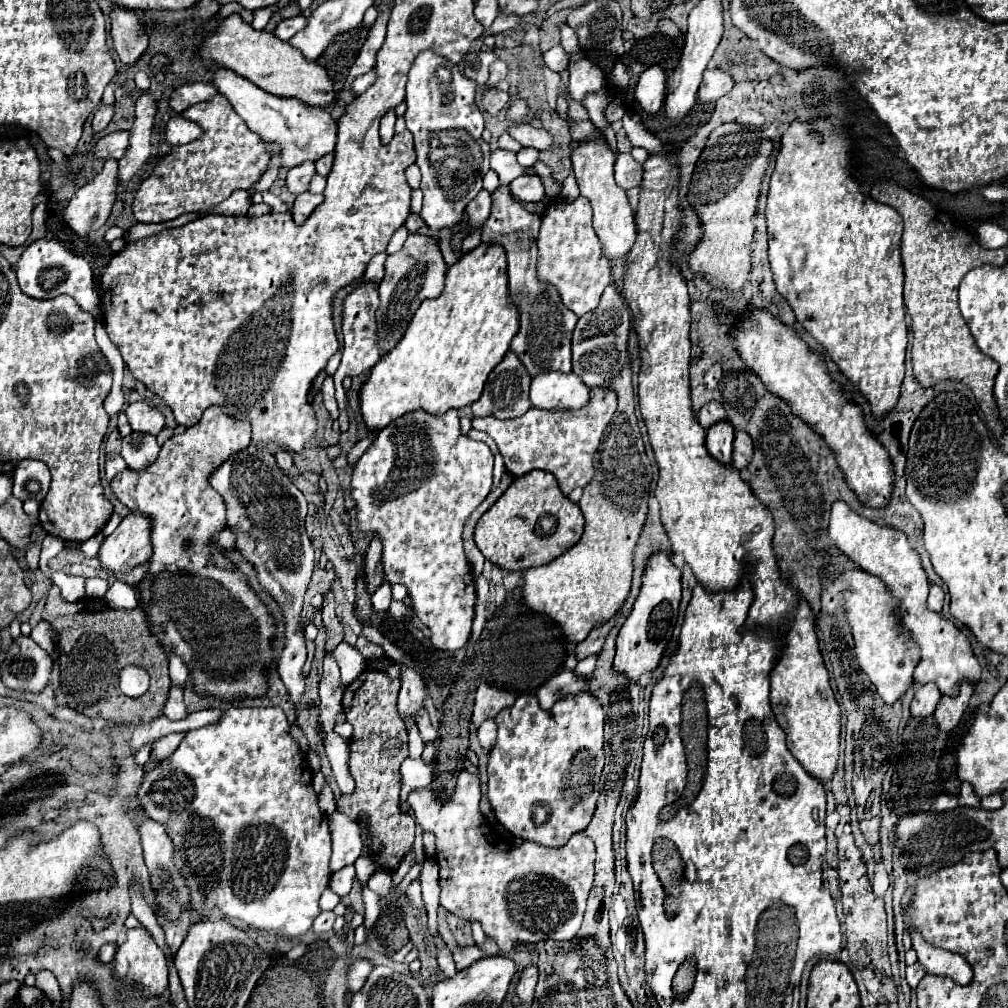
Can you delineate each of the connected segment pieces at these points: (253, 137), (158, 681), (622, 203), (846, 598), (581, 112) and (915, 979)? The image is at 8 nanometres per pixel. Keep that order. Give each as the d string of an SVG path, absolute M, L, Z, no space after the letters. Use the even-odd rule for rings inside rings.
M216 95L212 101L196 103L184 111L184 117L190 121L196 121L204 129L204 135L192 143L176 147L176 155L172 149L172 153L168 153L160 161L160 165L156 165L154 173L140 185L140 189L134 197L134 205L132 205L134 217L140 223L164 223L164 221L172 221L184 213L202 213L204 215L212 207L216 207L224 199L228 199L232 191L250 189L268 167L270 145L262 143L260 137L248 129L248 125L238 117L238 113L234 113L234 107L230 105L230 101L226 101L226 97Z
M54 585L48 593L42 619L48 621L58 633L60 687L66 695L66 703L70 709L90 719L102 717L106 721L114 721L126 727L138 727L162 715L170 691L168 655L150 635L146 617L138 609L116 609L114 613L102 599L68 603L60 595L60 589ZM128 665L138 665L150 675L150 687L142 697L132 699L122 695L120 691L118 675Z
M604 135L598 141L580 141L572 153L572 169L580 187L580 195L586 197L594 213L594 231L602 245L602 255L614 263L616 259L626 259L636 241L636 223L630 209L626 193L614 181L614 151L608 147Z
M820 569L818 575L822 581L822 609L828 615L834 615L838 609L846 613L862 671L870 677L878 695L886 703L898 701L912 685L912 671L918 663L918 645L910 641L906 633L898 629L898 625L894 629L892 611L898 603L890 597L890 593L886 593L884 583L878 577L862 569L840 569L834 575L828 575L824 569Z
M566 89L564 93L566 93L566 97L568 97L569 102L568 115L570 115L570 117L574 117L576 121L586 121L586 119L588 119L588 111L584 109L584 105L581 103L576 103L576 101L572 101L572 97L568 89Z
M916 961L914 965L908 965L906 967L906 981L908 981L908 985L912 987L912 989L916 989L916 985L920 983L920 979L926 975L926 971L924 971L924 967Z

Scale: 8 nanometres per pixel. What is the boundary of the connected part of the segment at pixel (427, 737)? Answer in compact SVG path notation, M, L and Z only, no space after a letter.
M422 709L420 713L418 713L418 731L420 731L420 737L422 737L422 741L424 741L424 745L430 745L430 743L436 743L436 739L438 739L438 733L436 733L436 729L430 725L430 719L428 719L428 713L426 713L426 709Z

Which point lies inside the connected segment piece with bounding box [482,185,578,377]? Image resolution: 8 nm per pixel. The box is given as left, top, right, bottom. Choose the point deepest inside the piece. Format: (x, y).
(542, 343)

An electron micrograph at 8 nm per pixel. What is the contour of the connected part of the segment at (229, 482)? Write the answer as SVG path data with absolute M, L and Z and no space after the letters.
M252 443L248 449L232 455L224 465L220 465L210 477L210 485L226 501L228 527L238 535L238 551L256 565L260 583L282 605L282 613L286 615L286 645L278 661L278 673L288 689L292 705L298 707L302 691L306 691L306 677L302 673L306 647L302 639L300 611L302 597L314 569L314 549L304 531L306 499L300 489L292 485L288 475L278 469L270 449Z

